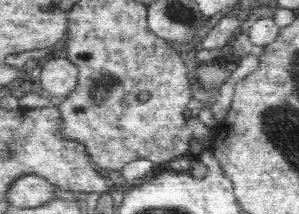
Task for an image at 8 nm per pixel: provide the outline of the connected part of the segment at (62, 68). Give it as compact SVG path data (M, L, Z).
M54 53L40 70L40 84L52 97L65 99L75 91L79 72L76 66L62 53Z

